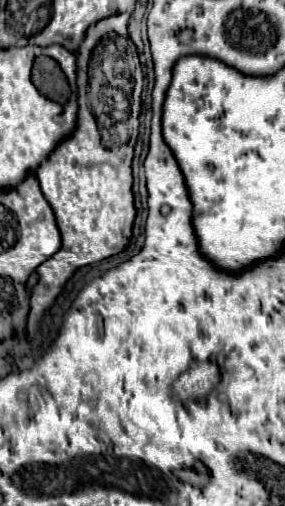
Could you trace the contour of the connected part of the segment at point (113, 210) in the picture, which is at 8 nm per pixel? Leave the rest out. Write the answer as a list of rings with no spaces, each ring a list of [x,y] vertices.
[[[91,42],[83,44],[77,50],[77,86],[79,86],[77,126],[65,138],[65,142],[57,144],[57,148],[41,162],[39,170],[35,172],[39,186],[55,212],[63,244],[59,252],[55,252],[49,260],[39,264],[35,270],[39,274],[39,282],[35,284],[29,300],[31,306],[27,318],[29,334],[35,334],[43,318],[43,312],[53,304],[63,284],[77,268],[119,254],[127,246],[131,236],[131,226],[135,220],[135,206],[133,206],[133,192],[131,192],[131,184],[133,184],[131,160],[133,160],[133,148],[137,140],[137,126],[135,126],[135,118],[127,120],[127,134],[121,134],[121,140],[119,142],[113,140],[111,146],[103,144],[103,138],[99,134],[97,122],[89,110],[89,100],[87,100],[89,64],[91,64],[93,50],[95,48]]]

